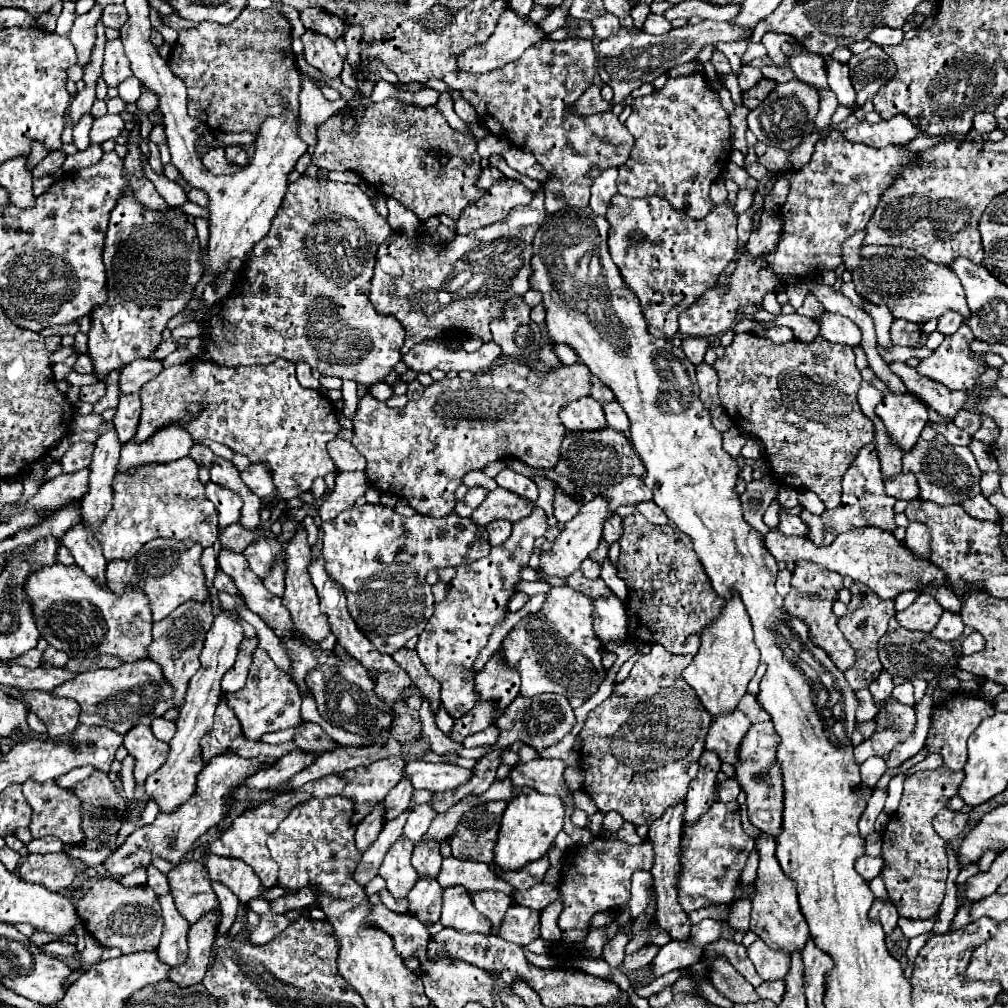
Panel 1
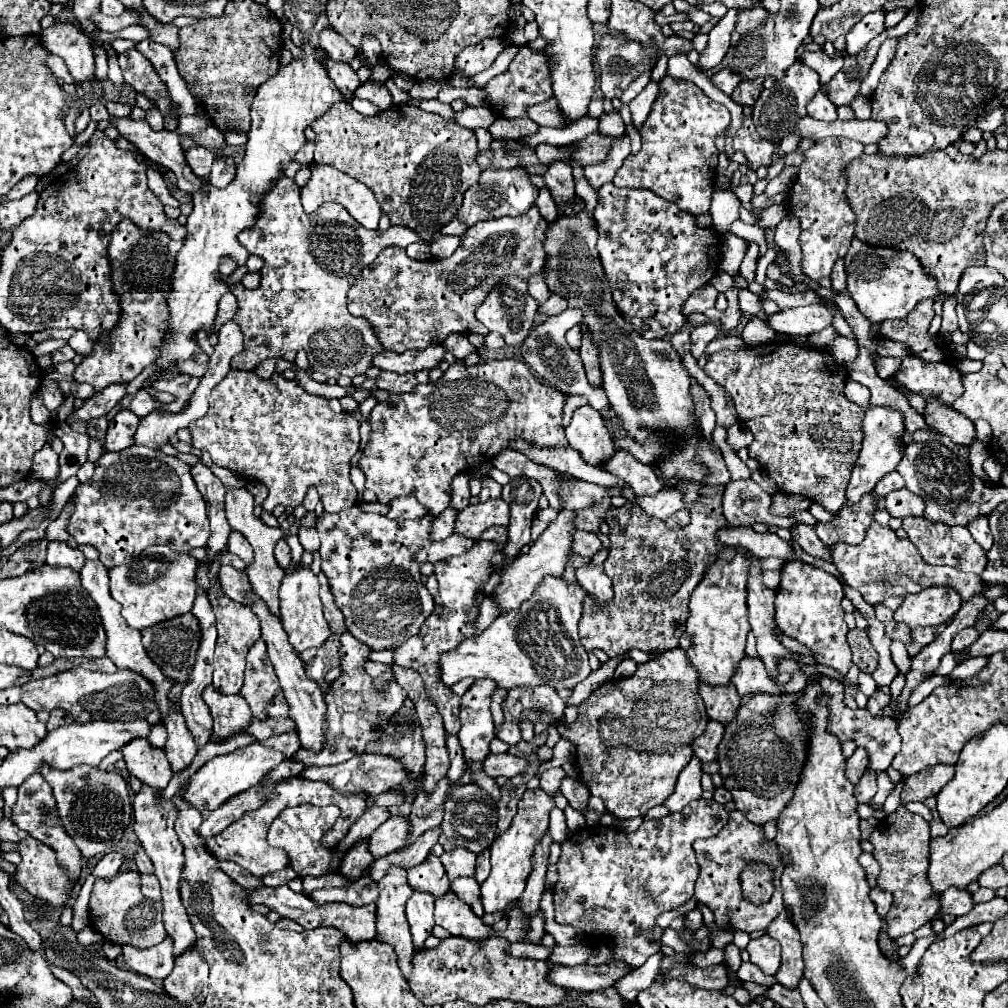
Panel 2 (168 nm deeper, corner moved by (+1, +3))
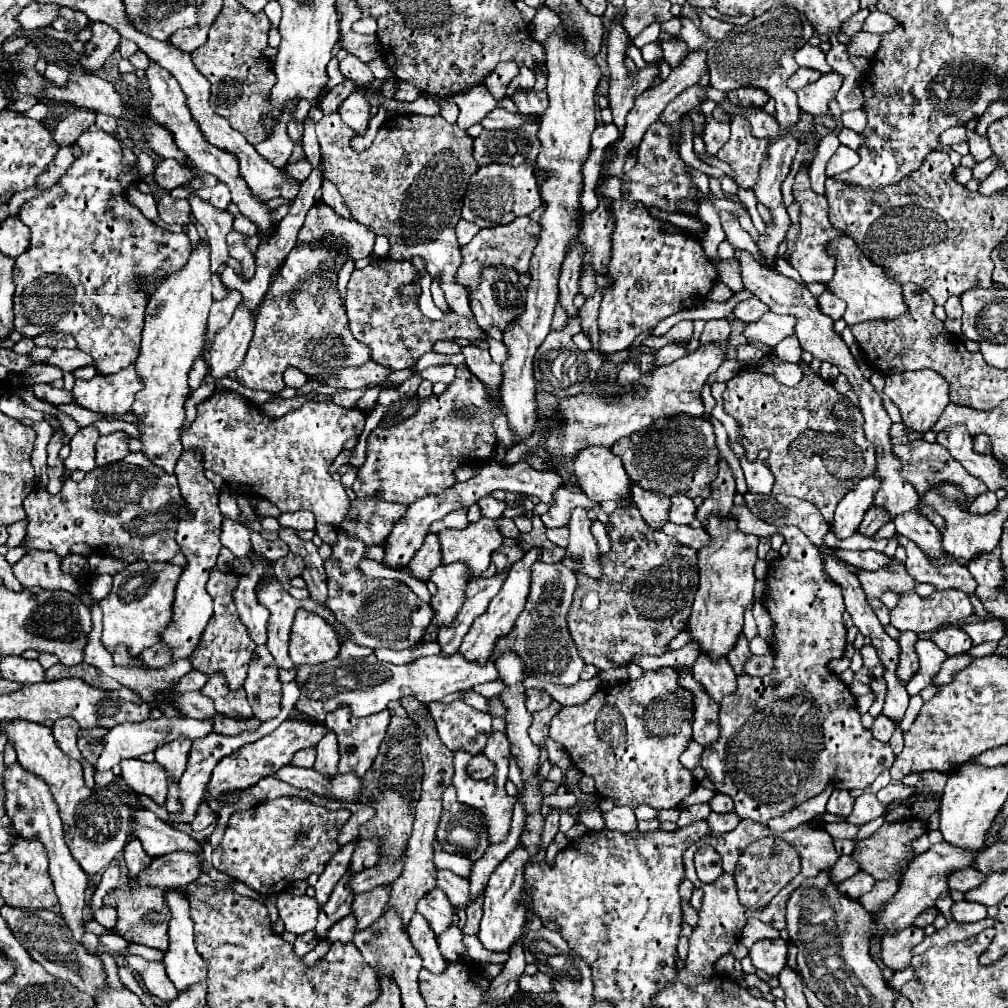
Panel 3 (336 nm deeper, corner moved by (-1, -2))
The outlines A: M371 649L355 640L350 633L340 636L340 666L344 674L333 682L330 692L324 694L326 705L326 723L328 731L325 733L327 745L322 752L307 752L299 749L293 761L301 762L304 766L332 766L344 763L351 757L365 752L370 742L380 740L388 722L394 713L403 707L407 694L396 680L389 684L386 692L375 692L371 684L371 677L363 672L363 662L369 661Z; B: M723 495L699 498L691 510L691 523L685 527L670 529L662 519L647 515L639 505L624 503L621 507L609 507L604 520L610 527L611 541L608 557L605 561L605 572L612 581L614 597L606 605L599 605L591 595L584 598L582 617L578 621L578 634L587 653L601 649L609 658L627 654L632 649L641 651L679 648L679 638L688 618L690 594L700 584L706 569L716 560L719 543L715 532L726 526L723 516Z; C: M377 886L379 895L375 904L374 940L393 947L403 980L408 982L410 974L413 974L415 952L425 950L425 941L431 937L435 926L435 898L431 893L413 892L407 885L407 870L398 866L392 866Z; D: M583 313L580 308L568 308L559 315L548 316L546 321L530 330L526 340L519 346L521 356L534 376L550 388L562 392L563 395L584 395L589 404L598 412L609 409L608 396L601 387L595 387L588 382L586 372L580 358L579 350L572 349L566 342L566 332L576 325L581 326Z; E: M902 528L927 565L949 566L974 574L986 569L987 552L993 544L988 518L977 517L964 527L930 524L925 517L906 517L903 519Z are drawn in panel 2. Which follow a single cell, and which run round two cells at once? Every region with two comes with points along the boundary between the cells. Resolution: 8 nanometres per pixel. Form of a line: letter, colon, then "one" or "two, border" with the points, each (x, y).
A: one
B: one
C: two, border (412, 891), (405, 902), (404, 912), (415, 951)
D: one
E: two, border (967, 527), (971, 538), (986, 552)

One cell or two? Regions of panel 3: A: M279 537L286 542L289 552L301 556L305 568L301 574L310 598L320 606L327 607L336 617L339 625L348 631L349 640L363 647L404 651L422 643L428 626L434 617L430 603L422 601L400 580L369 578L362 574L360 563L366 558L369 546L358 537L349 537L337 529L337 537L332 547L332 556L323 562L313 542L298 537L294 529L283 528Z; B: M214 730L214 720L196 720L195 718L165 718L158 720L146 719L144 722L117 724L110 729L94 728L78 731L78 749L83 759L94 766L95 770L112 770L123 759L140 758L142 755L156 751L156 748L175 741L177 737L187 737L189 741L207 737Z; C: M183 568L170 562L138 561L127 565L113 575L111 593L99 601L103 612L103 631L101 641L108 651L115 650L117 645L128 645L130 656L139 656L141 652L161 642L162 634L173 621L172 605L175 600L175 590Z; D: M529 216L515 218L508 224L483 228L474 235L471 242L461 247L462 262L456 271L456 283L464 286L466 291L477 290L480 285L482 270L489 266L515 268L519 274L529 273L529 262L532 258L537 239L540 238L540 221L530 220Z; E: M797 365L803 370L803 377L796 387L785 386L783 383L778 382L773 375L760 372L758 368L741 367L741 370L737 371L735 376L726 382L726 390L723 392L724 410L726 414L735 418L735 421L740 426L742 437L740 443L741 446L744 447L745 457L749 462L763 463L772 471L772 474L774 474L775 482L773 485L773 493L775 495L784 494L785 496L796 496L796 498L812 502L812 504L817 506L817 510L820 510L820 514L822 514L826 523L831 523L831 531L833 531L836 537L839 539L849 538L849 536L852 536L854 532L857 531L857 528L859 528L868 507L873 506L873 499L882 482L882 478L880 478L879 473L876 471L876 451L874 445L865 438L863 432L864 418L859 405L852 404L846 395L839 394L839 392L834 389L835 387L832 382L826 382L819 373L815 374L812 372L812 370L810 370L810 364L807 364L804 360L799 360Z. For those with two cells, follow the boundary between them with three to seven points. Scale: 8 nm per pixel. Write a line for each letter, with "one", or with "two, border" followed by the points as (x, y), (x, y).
A: two, border (323, 562), (327, 592), (324, 602), (325, 606)
B: two, border (107, 729), (101, 739), (101, 749), (94, 765)
C: one
D: one
E: two, border (875, 471), (860, 479), (837, 503), (833, 511), (831, 523)

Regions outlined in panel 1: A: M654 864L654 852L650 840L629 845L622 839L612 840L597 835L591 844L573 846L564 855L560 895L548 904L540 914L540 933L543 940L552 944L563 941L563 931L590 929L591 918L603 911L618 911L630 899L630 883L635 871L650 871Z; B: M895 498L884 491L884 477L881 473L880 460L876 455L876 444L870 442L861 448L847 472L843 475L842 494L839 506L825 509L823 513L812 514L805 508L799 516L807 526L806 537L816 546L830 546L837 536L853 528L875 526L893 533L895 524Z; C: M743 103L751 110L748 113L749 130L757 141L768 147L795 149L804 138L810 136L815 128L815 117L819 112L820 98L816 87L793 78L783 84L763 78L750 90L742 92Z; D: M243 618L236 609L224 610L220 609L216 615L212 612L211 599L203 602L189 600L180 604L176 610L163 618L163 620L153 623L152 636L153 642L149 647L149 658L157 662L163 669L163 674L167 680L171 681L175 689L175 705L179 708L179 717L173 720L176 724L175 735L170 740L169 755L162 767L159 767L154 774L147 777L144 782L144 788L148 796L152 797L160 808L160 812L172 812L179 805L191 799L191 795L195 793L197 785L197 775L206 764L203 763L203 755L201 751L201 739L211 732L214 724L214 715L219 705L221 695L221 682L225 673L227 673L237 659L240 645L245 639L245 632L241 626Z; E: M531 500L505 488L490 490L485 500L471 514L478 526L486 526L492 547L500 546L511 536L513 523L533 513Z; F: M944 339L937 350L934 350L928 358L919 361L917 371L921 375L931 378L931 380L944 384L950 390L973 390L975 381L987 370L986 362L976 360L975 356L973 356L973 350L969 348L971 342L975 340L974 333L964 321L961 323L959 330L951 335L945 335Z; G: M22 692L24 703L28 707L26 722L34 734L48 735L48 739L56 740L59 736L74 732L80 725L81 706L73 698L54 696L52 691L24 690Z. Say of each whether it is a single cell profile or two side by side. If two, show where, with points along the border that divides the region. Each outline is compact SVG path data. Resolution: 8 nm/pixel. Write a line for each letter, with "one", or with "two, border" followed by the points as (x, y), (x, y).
A: two, border (561, 894), (563, 900), (562, 910), (558, 915), (557, 922), (558, 927), (562, 931)
B: one
C: two, border (778, 85), (757, 107), (751, 110)
D: two, border (214, 615), (199, 653), (199, 666), (187, 681), (183, 702), (179, 708)
E: two, border (512, 523), (507, 519), (493, 519), (487, 526)
F: one
G: two, border (28, 710), (32, 711), (43, 722), (48, 734)

